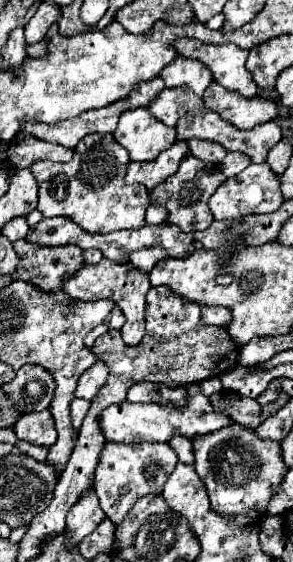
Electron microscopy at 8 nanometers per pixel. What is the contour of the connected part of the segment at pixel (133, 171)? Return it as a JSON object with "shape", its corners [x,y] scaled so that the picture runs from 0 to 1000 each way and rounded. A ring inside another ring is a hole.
{"shape":[[[597,253],[597,256],[584,256],[584,263],[556,267],[529,285],[515,285],[515,292],[440,288],[427,324],[433,327],[468,324],[468,327],[502,331],[502,338],[515,338],[515,335],[529,335],[529,327],[549,327],[570,313],[597,310],[618,281],[631,281],[638,274],[645,274],[638,256],[631,253]]]}

